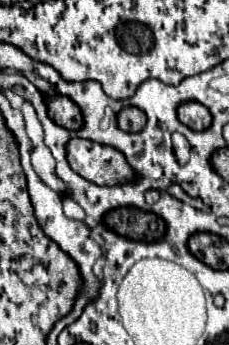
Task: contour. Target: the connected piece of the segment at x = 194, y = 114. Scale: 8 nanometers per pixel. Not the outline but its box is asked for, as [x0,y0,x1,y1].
[177,101,213,131]

